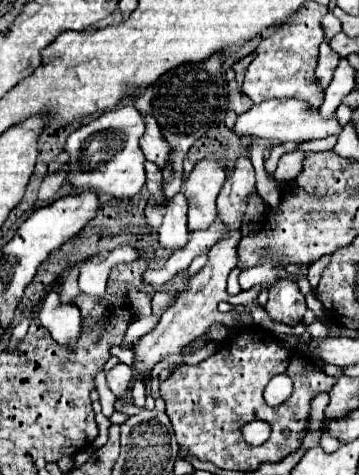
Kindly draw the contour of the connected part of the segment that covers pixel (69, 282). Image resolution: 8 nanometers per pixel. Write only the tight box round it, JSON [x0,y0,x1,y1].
[59,267,79,303]

